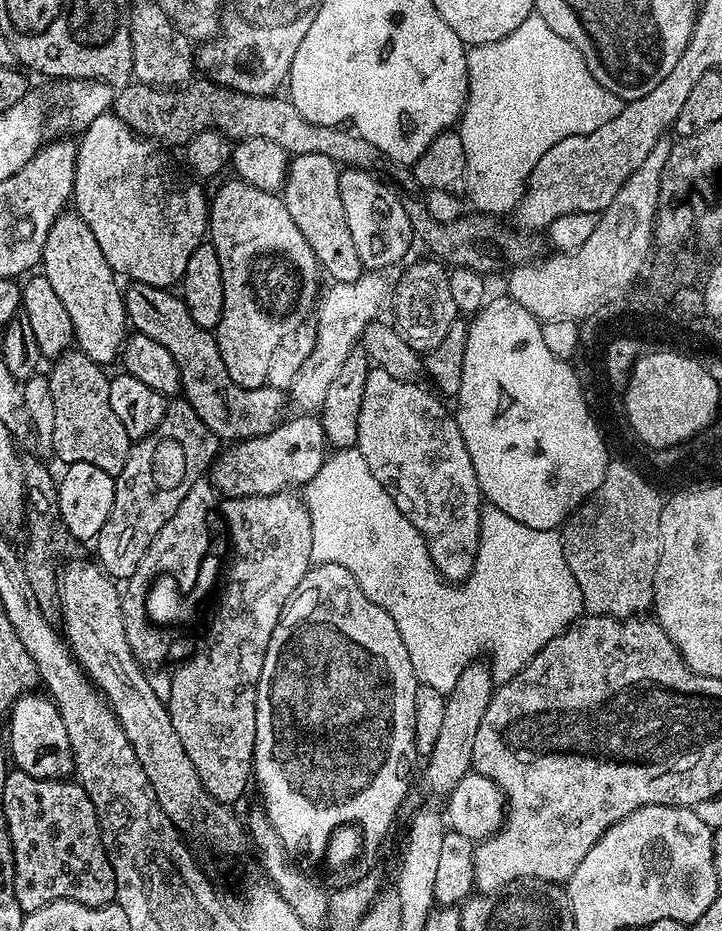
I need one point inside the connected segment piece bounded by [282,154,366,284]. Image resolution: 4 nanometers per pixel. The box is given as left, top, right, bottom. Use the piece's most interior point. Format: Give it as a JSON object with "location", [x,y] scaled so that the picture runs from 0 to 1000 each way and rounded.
{"location":[431,207]}

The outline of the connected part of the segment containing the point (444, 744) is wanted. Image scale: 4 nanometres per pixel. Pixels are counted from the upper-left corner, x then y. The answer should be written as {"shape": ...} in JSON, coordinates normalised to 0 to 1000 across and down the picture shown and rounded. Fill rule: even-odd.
{"shape":[[[655,711],[643,719],[626,743],[618,748],[618,767],[607,788],[607,797],[601,797],[601,806],[590,813],[593,821],[587,825],[587,842],[598,851],[619,853],[626,845],[648,832],[654,825],[654,802],[657,788],[662,784],[662,776],[668,776],[668,767],[673,767],[673,758],[684,742],[684,730],[677,719]]]}

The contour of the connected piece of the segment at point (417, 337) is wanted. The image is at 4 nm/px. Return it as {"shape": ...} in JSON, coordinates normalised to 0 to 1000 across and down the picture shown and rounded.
{"shape":[[[602,277],[591,278],[568,285],[561,290],[560,298],[546,305],[547,351],[564,363],[565,371],[583,380],[591,380],[601,372],[607,372],[607,367],[618,363],[618,354],[634,343],[629,319],[623,317],[622,289]]]}

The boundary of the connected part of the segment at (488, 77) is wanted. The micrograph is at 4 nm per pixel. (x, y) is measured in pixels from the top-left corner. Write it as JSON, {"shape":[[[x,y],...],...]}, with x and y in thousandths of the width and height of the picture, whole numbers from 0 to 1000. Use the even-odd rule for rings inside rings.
{"shape":[[[731,17],[717,32],[706,32],[690,45],[650,50],[648,108],[634,134],[640,161],[645,161],[647,218],[665,230],[708,229],[719,219],[745,170],[780,151],[776,146],[734,146],[737,120],[742,127],[745,120],[773,120],[778,116],[850,122],[859,120],[859,107],[817,79],[812,62],[795,48],[767,37],[749,17]]]}

